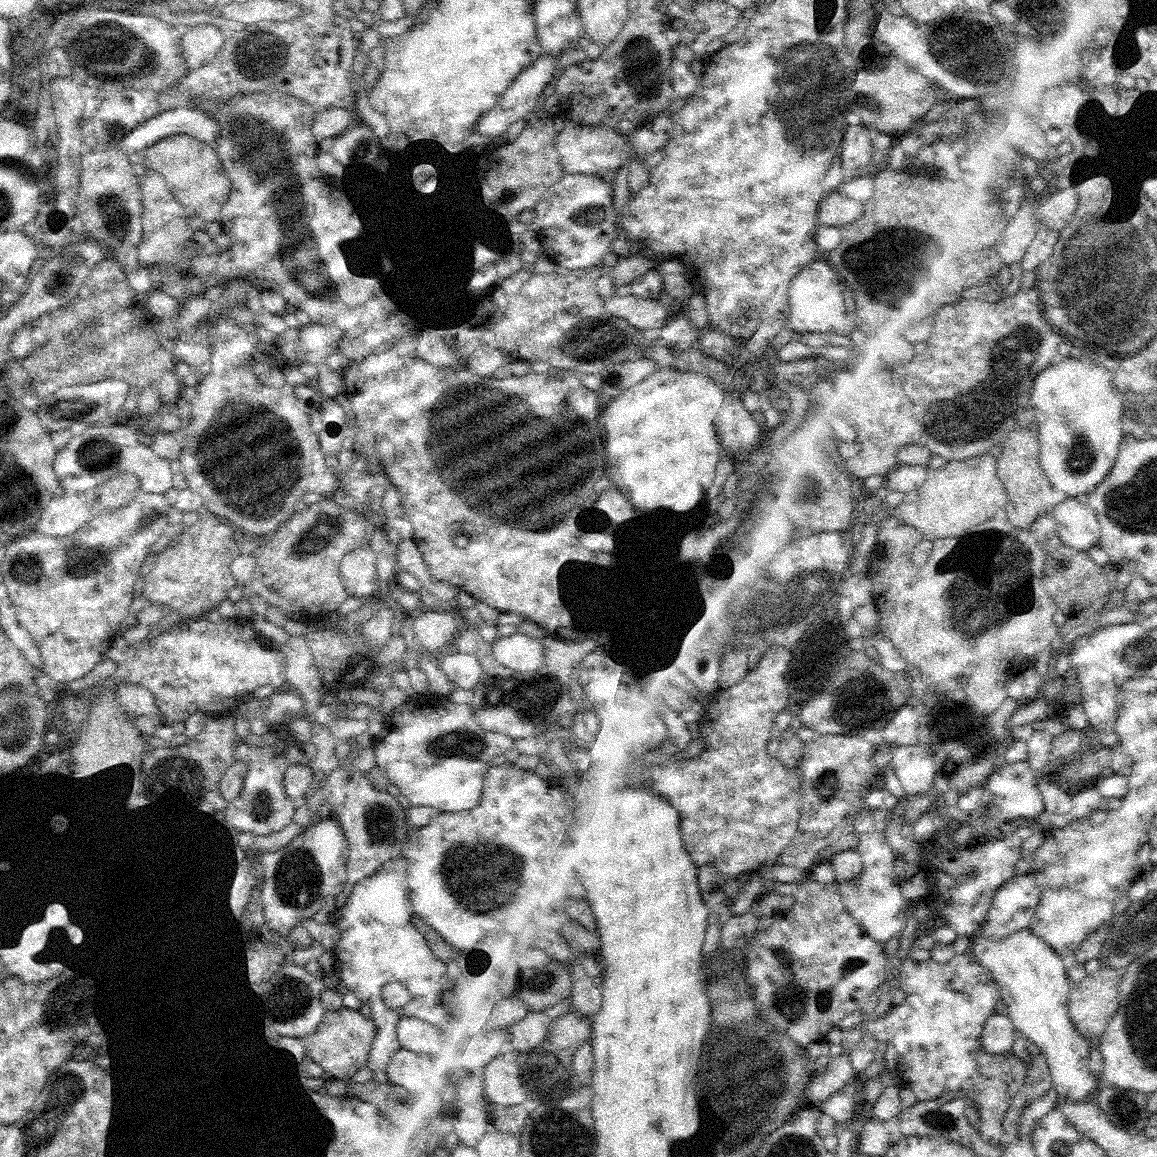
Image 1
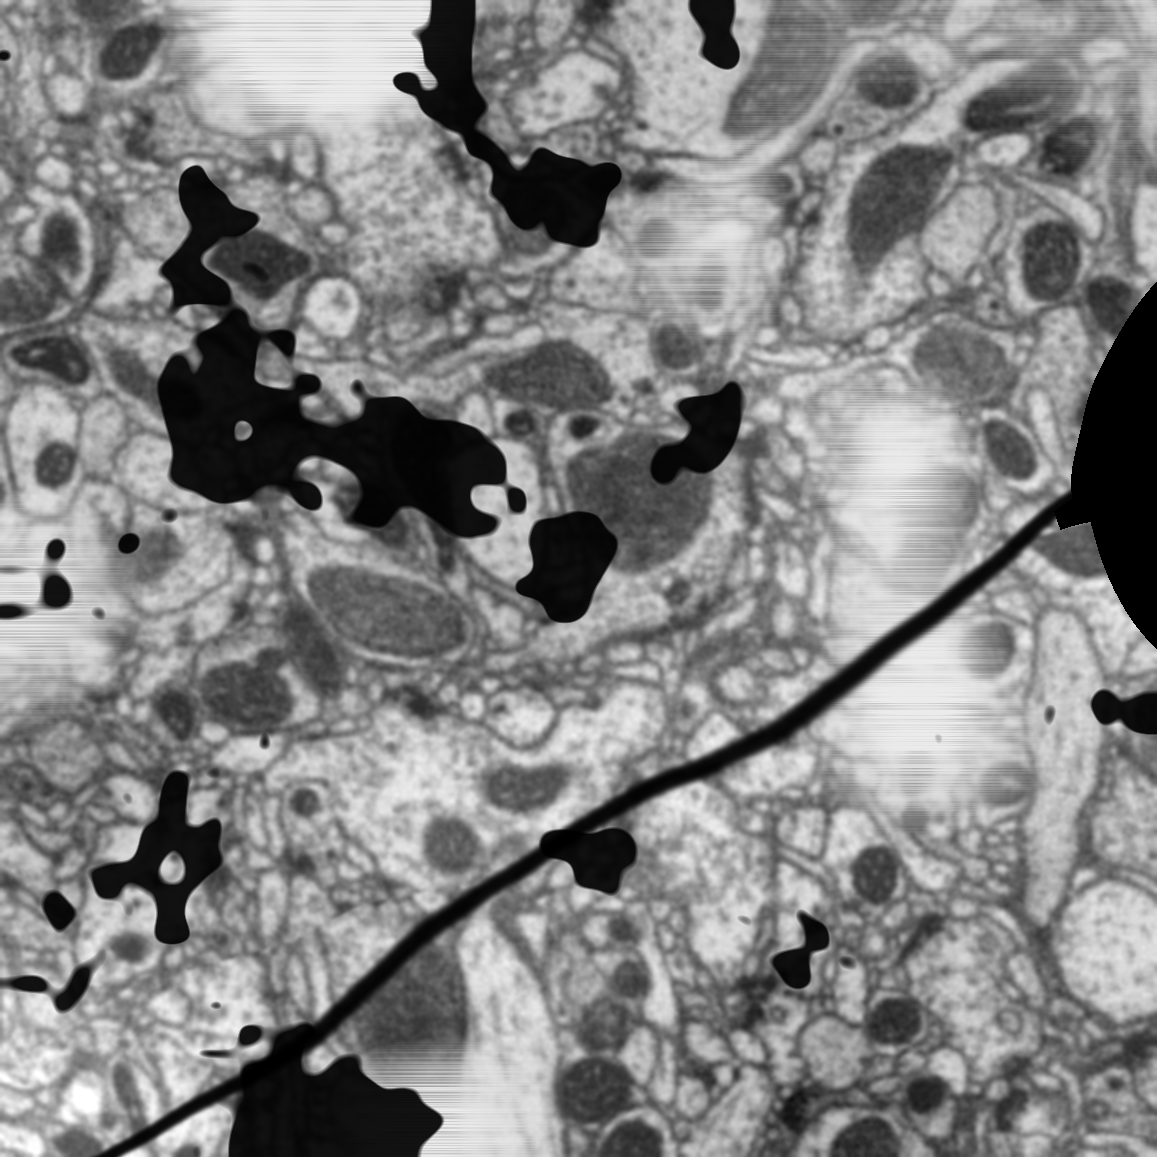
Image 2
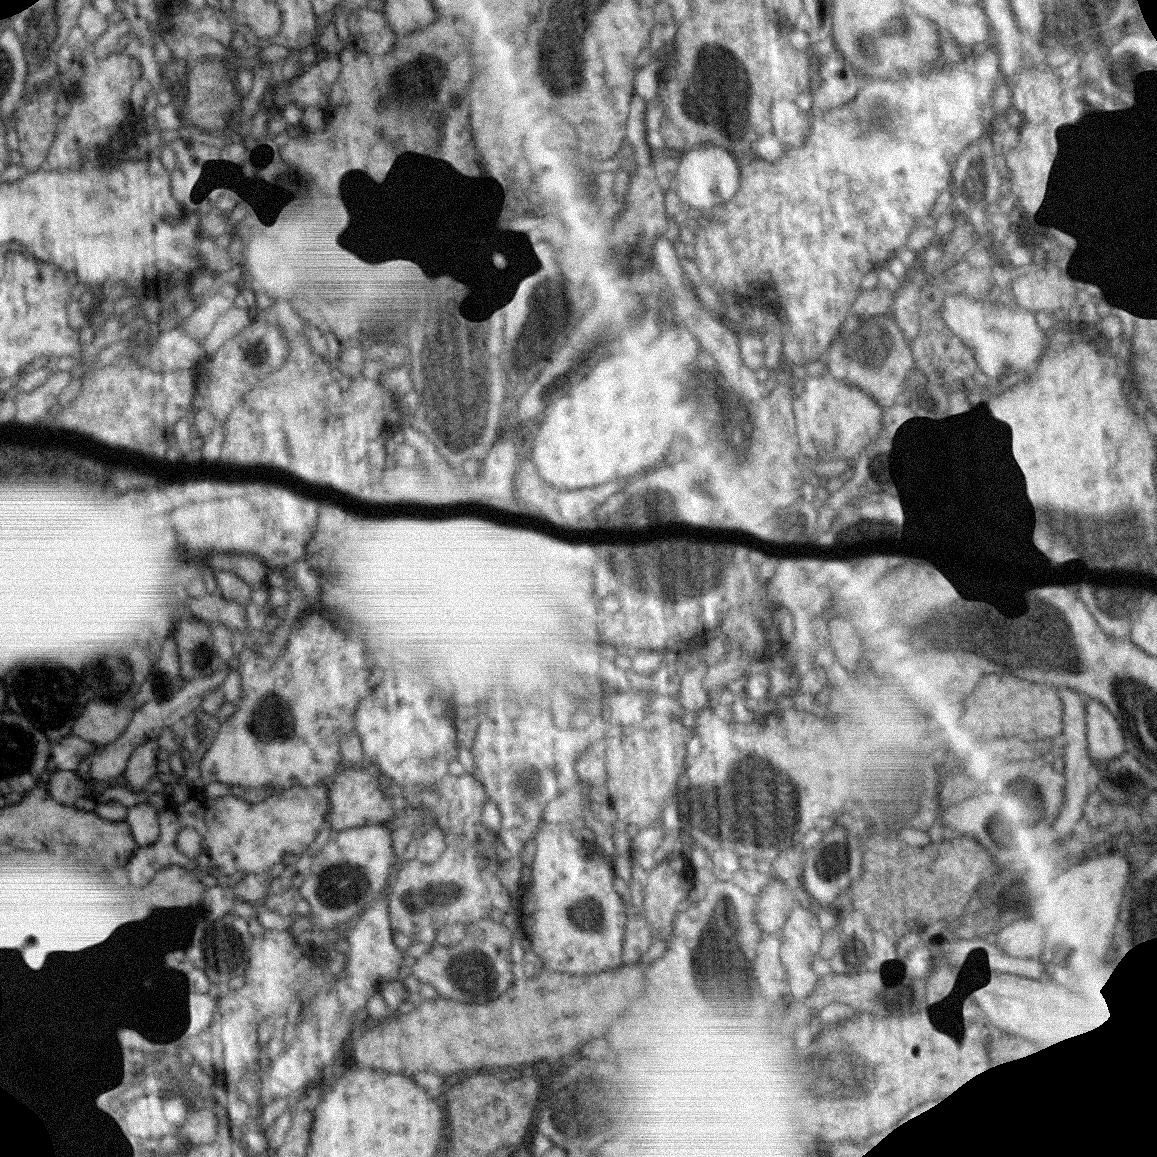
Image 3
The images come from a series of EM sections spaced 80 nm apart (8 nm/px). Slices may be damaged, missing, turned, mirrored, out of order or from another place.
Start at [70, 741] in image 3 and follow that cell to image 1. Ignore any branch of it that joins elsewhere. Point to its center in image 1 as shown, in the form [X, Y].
[498, 1150]

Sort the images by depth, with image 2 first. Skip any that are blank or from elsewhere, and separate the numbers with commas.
2, 3, 1

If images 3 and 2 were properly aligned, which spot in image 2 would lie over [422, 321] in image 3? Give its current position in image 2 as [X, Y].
[338, 631]

